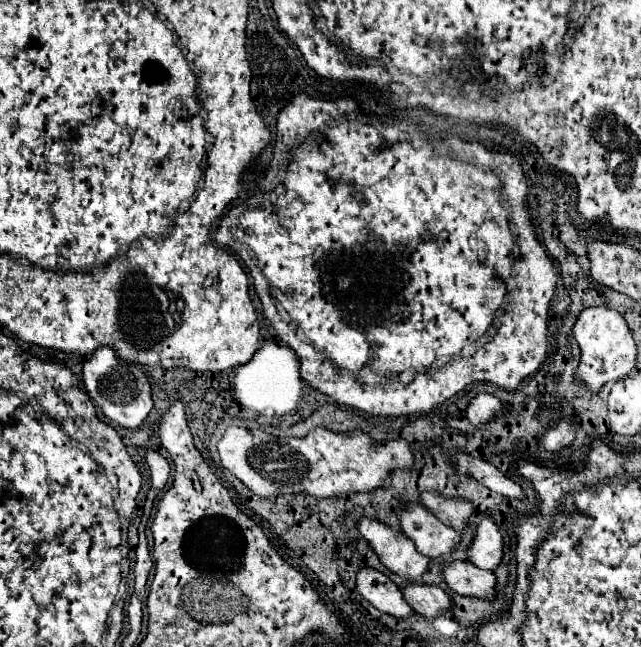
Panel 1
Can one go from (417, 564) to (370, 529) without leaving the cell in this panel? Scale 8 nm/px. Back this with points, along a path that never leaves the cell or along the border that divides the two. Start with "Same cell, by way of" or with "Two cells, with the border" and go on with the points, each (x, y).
Same cell, by way of (405, 549)

